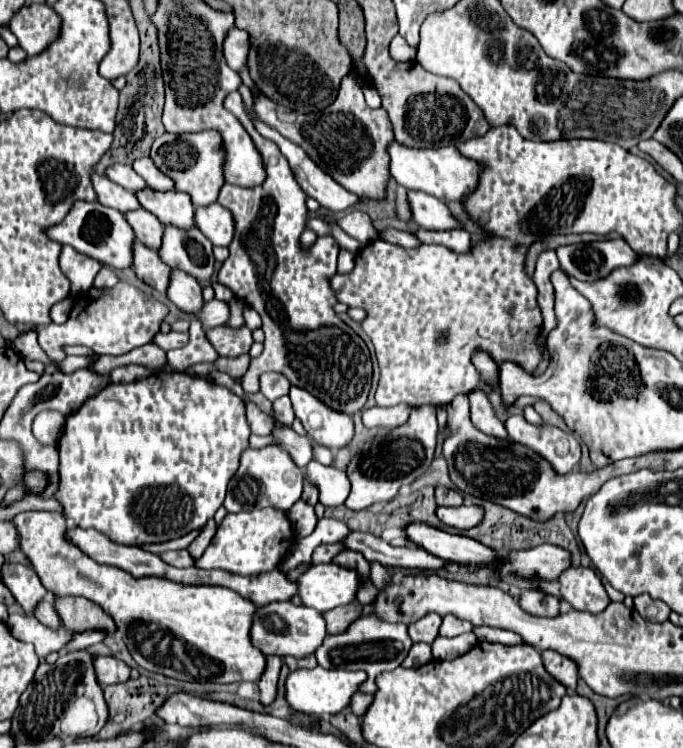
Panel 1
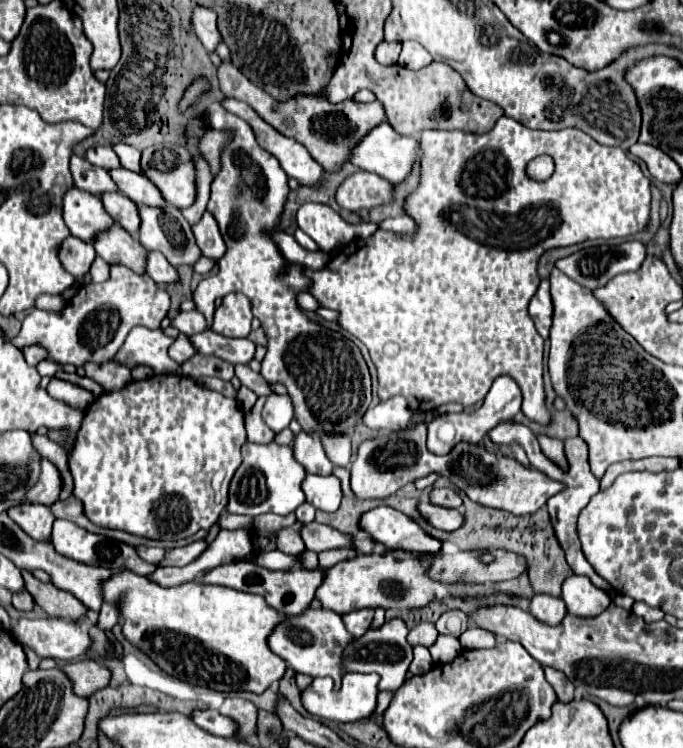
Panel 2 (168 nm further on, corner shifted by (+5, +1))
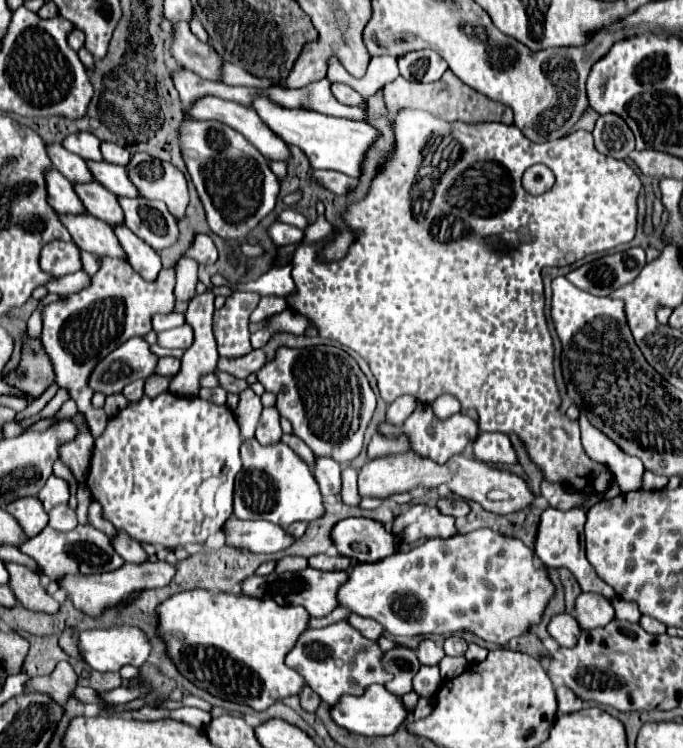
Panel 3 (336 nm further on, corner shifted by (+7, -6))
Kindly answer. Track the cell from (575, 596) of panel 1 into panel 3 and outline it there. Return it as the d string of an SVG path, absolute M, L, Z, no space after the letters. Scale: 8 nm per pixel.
M582 593L576 599L578 623L582 629L598 629L606 627L614 619L614 607L606 597L598 597L594 593Z

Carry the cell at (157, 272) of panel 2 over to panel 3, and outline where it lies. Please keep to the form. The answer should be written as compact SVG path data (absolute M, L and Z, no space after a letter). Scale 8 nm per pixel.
M116 225L114 233L116 233L132 269L138 271L146 281L154 281L154 277L162 269L158 253L150 245L146 245L142 239L138 239L126 225Z

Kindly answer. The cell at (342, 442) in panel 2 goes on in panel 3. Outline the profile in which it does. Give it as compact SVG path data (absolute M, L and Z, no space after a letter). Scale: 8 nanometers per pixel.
M346 467L342 471L342 501L350 507L358 507L362 497L358 493L358 487L356 487L356 471L352 467Z

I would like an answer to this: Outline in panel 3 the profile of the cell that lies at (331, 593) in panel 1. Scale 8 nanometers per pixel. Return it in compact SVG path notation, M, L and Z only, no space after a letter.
M476 529L448 539L432 537L422 545L398 551L376 563L360 563L350 573L350 579L340 587L338 601L352 613L378 621L394 637L450 637L468 631L488 643L504 647L512 637L522 637L530 633L532 625L540 623L554 593L556 587L550 581L546 567L536 563L534 551L518 537L508 537L492 529Z

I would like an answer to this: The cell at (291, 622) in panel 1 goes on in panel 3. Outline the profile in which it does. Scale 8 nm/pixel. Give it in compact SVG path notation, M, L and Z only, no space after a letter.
M340 621L324 629L308 629L288 653L286 665L298 671L322 701L336 705L342 695L362 695L374 683L388 683L392 675L384 669L382 659L384 651L376 641L362 637L348 621Z

